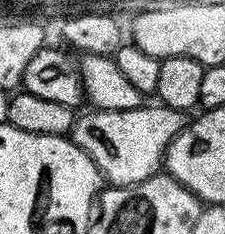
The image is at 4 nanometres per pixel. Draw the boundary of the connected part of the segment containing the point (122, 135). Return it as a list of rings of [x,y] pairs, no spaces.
[[[144,103],[137,109],[122,109],[121,111],[109,111],[100,109],[90,111],[82,117],[76,116],[73,126],[73,140],[85,151],[85,155],[91,160],[92,166],[100,169],[108,177],[110,184],[115,187],[124,185],[136,185],[145,179],[156,176],[164,164],[164,157],[174,137],[184,129],[185,113],[182,109],[170,109],[167,105],[158,103]]]

